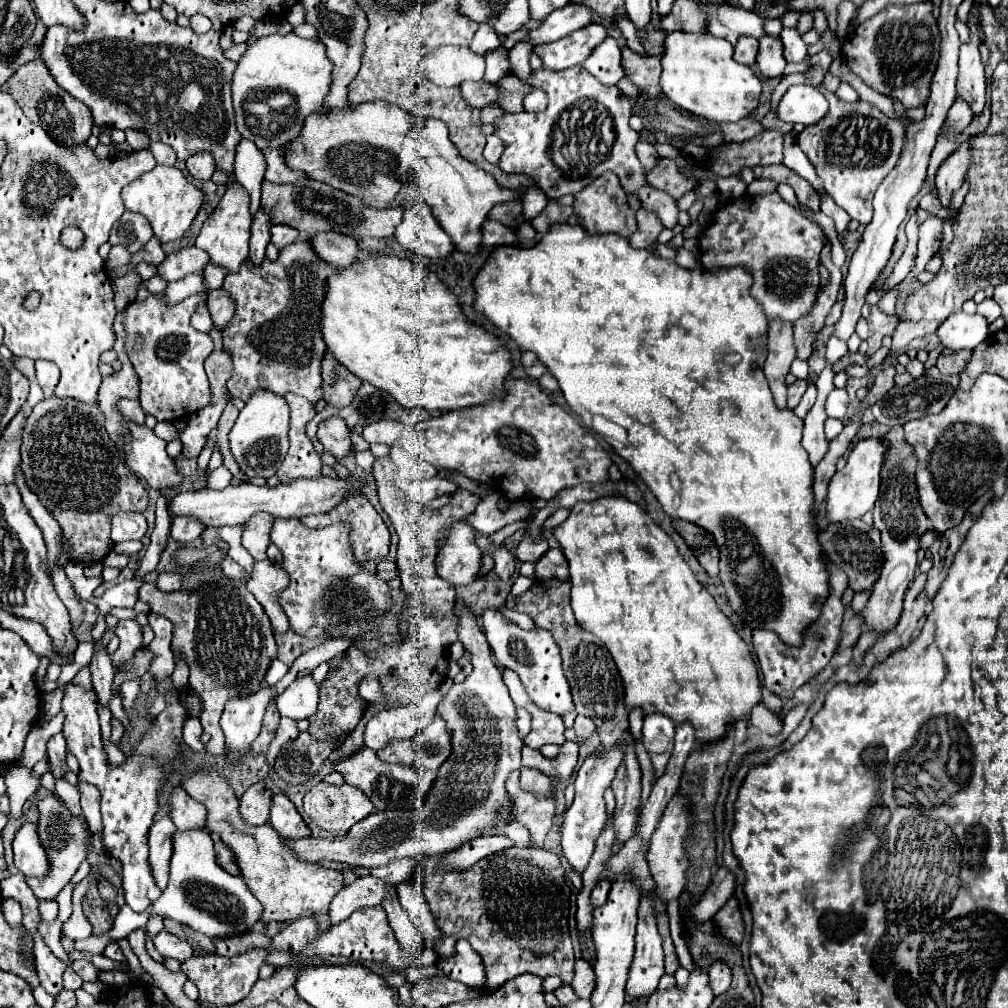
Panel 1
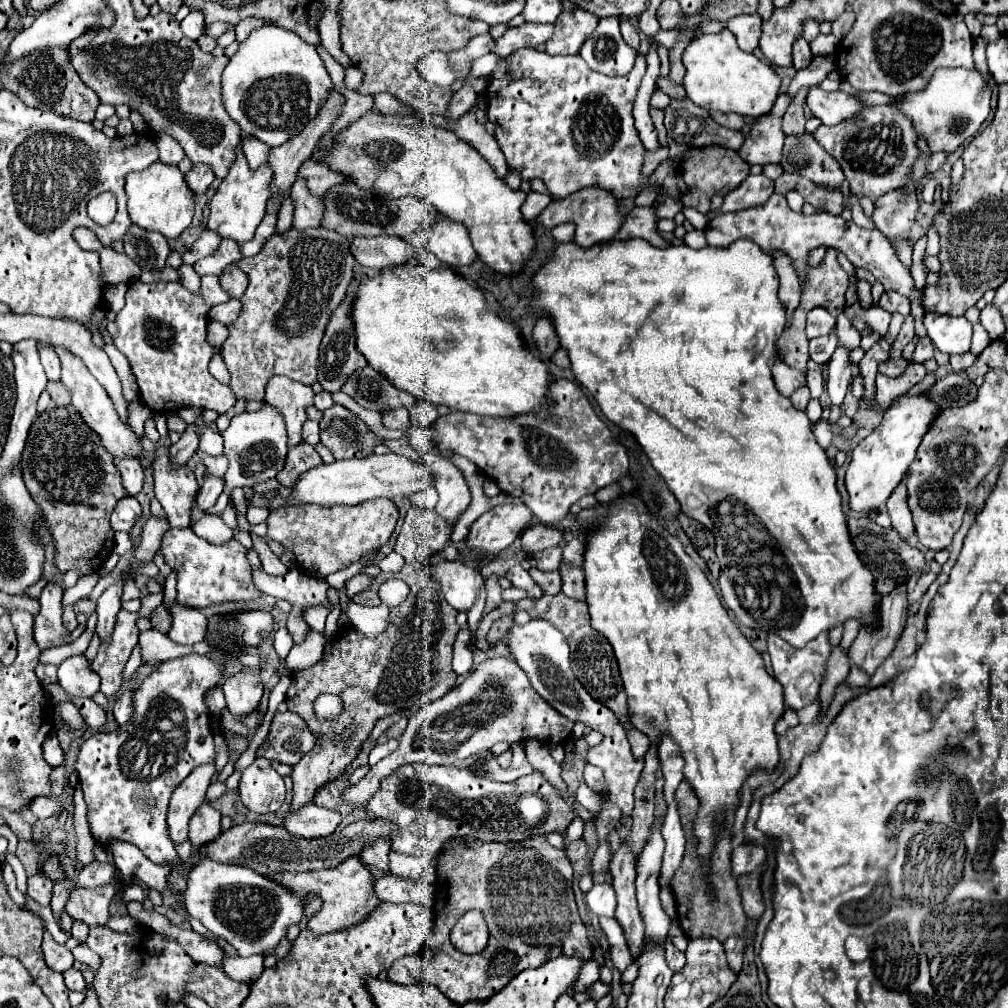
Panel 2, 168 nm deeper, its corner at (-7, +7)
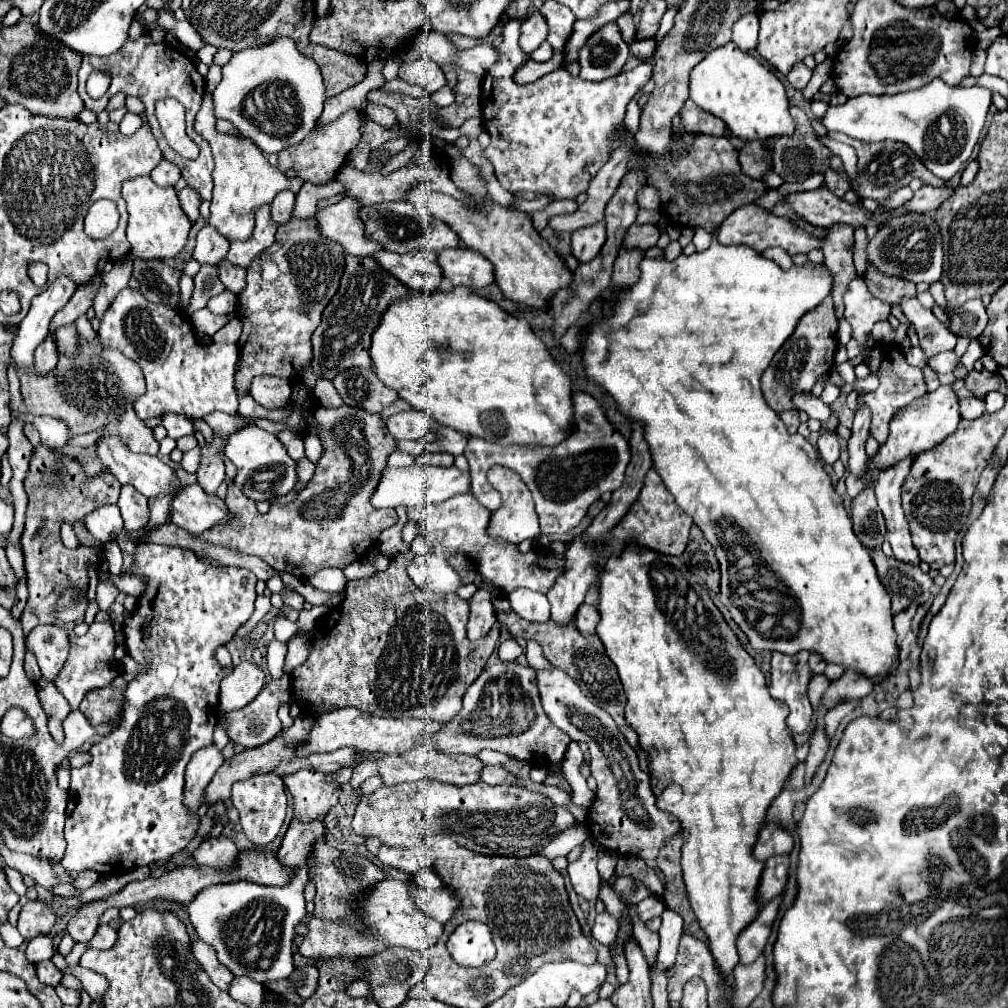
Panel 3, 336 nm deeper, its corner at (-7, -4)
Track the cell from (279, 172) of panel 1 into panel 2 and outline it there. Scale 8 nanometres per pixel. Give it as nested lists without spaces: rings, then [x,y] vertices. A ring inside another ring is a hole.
[[[307,160],[303,162],[303,166],[299,168],[299,174],[307,180],[307,188],[313,196],[325,196],[329,192],[329,188],[337,186],[337,184],[345,184],[345,182],[353,182],[349,176],[331,170],[327,164],[323,162],[313,162]]]

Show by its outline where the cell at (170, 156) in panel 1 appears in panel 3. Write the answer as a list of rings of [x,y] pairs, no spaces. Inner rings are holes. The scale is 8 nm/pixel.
[[[161,159],[161,163],[157,165],[157,169],[151,173],[151,179],[157,183],[157,185],[175,185],[181,177],[181,171],[175,163],[167,161],[167,159]]]

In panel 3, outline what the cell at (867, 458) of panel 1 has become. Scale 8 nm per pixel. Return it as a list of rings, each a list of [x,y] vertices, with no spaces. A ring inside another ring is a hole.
[[[941,385],[937,391],[927,393],[927,395],[919,397],[919,399],[915,399],[913,403],[909,403],[907,407],[899,409],[897,415],[889,423],[889,437],[887,437],[887,441],[869,459],[867,471],[861,477],[849,475],[845,479],[849,497],[855,499],[861,491],[865,491],[869,487],[873,489],[877,471],[885,471],[887,467],[895,467],[903,459],[915,459],[919,453],[929,451],[935,445],[939,445],[947,435],[951,435],[957,429],[957,423],[959,423],[959,405],[957,405],[957,397],[955,397],[955,393],[953,393],[953,389],[949,385]]]

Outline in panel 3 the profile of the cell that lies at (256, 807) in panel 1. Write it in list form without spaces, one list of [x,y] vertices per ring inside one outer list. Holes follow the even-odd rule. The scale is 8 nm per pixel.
[[[265,773],[265,775],[253,775],[245,781],[237,781],[231,791],[231,803],[239,811],[239,821],[247,837],[253,841],[253,845],[261,847],[277,837],[285,819],[287,795],[285,795],[283,779],[275,773]]]

